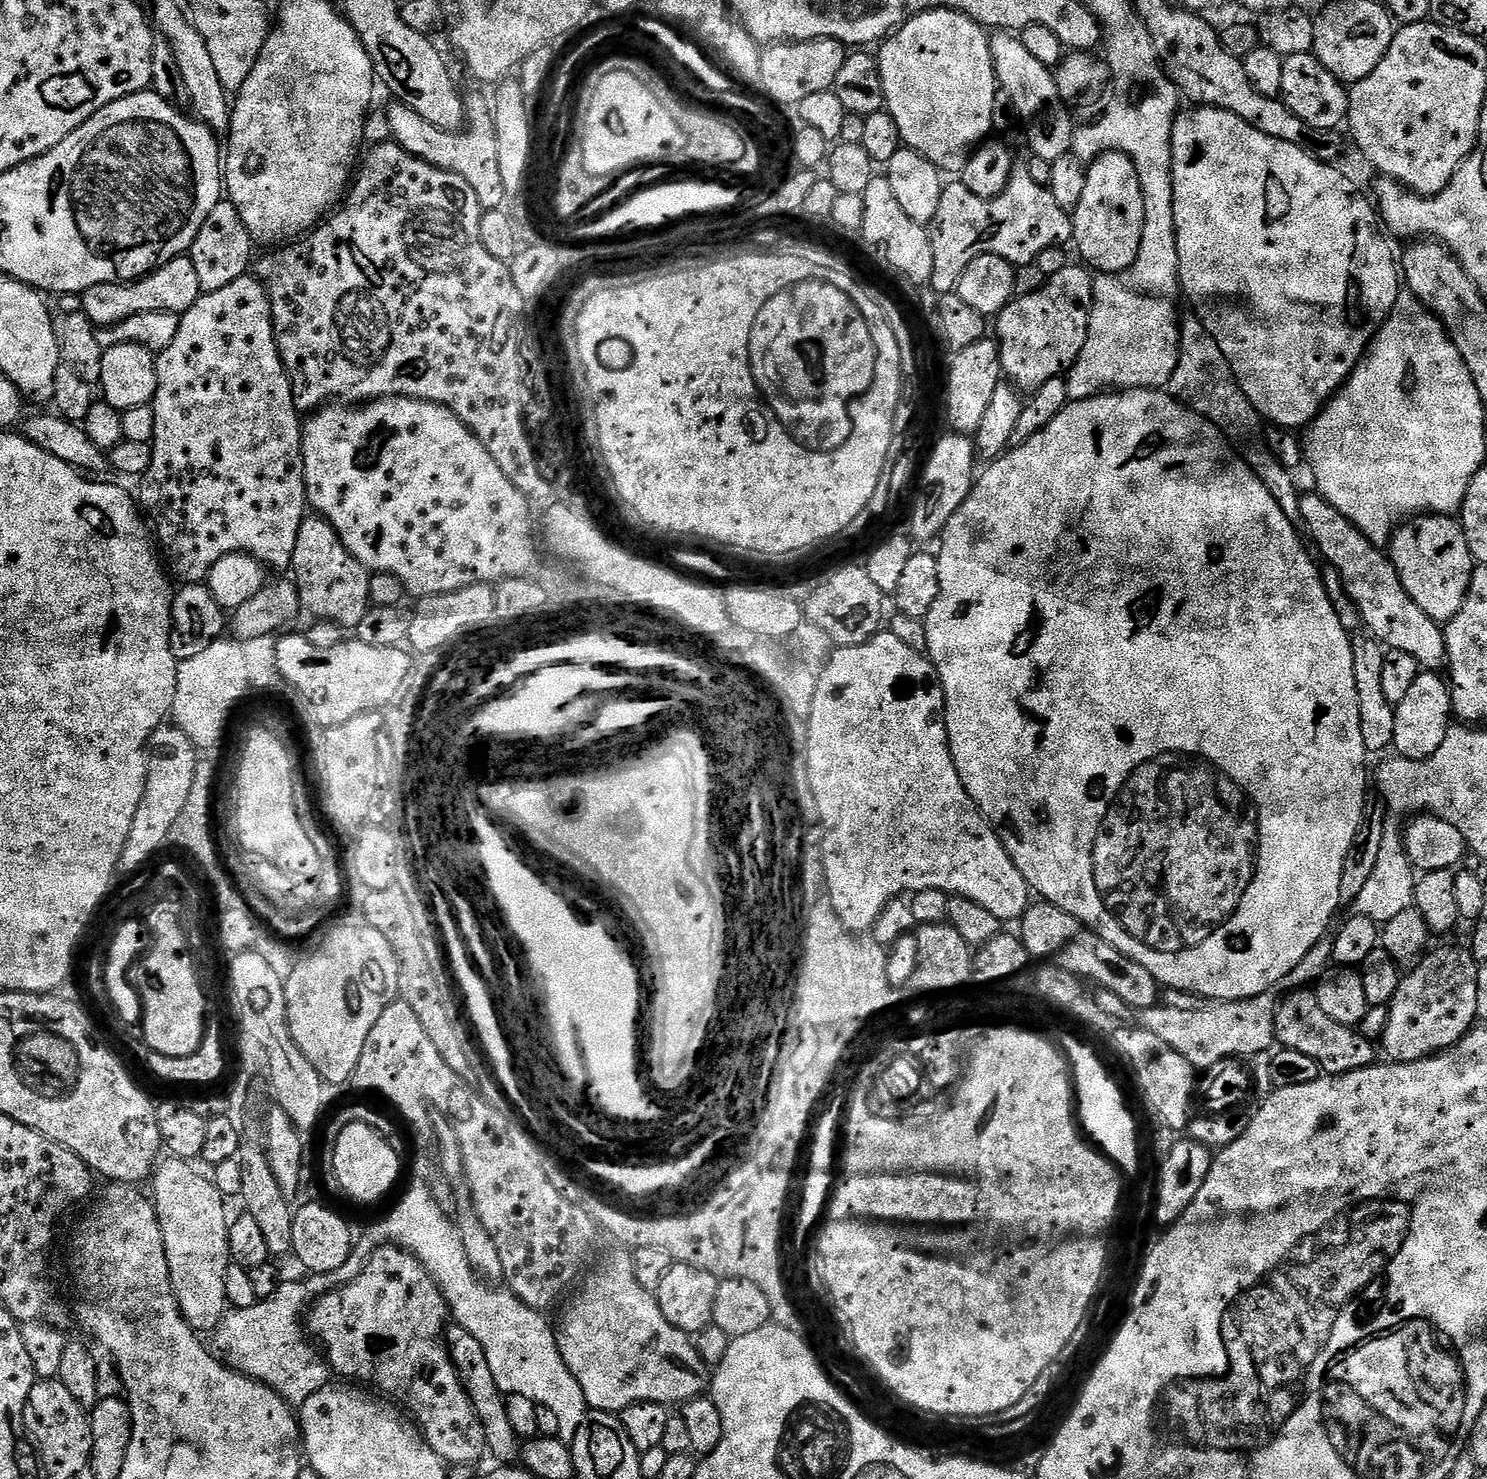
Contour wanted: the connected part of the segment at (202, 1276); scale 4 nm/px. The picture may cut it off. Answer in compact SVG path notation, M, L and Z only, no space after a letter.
M173 1159L171 1163L172 1169L168 1172L168 1180L154 1185L151 1195L154 1197L154 1207L157 1216L160 1217L160 1229L164 1235L166 1262L172 1279L172 1294L180 1307L181 1316L193 1330L201 1330L200 1328L214 1330L219 1326L220 1319L229 1307L224 1279L232 1255L228 1245L230 1216L224 1213L226 1198L216 1189L215 1183L209 1177L207 1180L202 1173L195 1172L192 1169L195 1167L191 1163L177 1159Z

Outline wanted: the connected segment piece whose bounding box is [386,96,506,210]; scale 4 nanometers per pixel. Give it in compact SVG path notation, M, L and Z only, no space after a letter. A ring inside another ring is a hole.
M480 96L467 97L466 131L461 134L435 128L404 104L399 102L390 104L392 105L387 105L386 111L392 131L391 139L395 143L405 148L411 156L425 160L435 168L458 174L458 178L463 178L470 185L470 190L474 190L481 209L499 208L505 203L501 173L498 171L498 140L495 137L495 124L492 121L493 109L487 99L484 101Z

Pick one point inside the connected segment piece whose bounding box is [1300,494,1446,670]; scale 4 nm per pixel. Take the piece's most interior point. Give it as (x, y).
(1386, 611)

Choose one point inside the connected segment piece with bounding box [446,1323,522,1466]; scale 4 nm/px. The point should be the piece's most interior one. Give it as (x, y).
(468, 1355)

